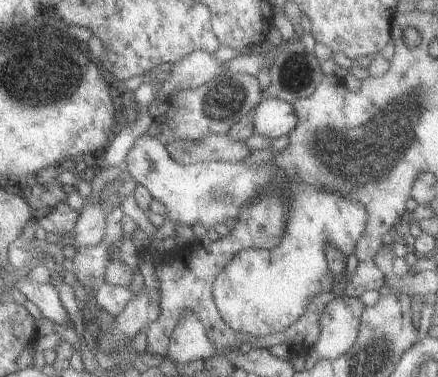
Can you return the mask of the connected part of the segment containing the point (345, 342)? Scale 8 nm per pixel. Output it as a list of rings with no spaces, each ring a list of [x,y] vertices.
[[[340,295],[323,309],[319,317],[321,333],[309,348],[308,355],[321,359],[335,359],[355,343],[364,305],[359,298]]]

